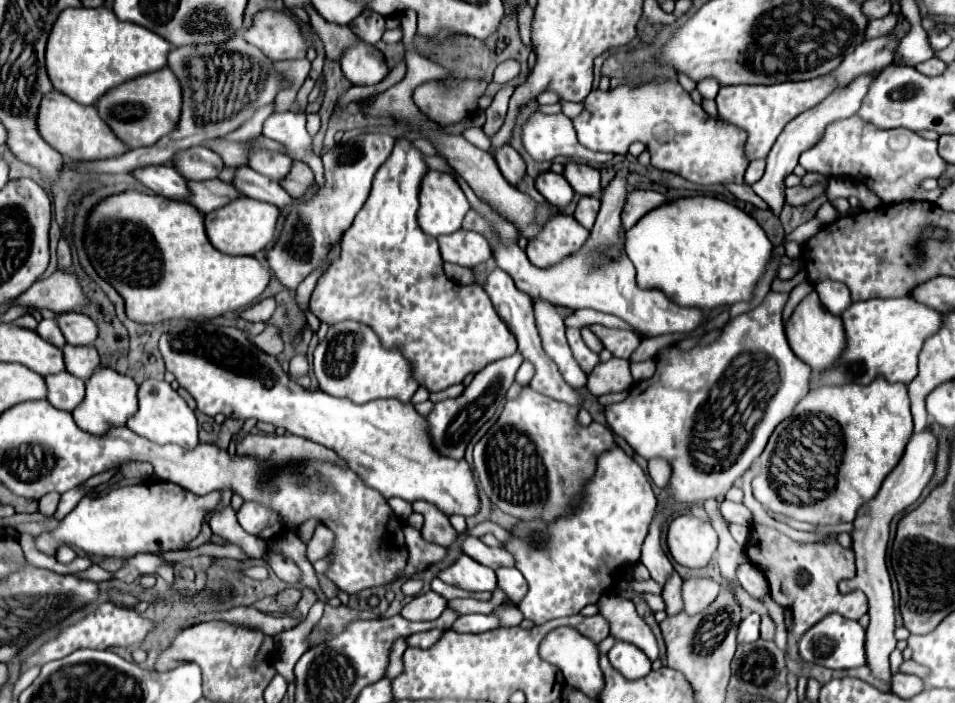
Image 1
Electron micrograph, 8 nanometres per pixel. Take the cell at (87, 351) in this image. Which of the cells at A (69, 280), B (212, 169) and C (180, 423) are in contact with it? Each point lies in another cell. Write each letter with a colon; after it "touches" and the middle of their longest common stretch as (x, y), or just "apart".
A: apart
B: apart
C: apart

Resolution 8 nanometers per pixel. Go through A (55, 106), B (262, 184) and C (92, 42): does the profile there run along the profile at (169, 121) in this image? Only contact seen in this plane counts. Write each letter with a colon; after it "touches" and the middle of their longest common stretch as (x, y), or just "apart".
A: touches (110, 128)
B: apart
C: touches (127, 81)

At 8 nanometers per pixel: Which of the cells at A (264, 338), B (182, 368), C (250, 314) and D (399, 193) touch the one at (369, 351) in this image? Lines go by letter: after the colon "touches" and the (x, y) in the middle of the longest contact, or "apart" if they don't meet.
A: apart
B: touches (364, 402)
C: apart
D: touches (382, 344)

